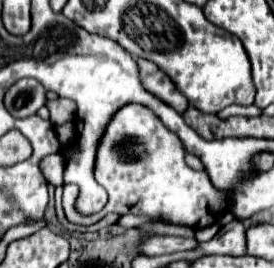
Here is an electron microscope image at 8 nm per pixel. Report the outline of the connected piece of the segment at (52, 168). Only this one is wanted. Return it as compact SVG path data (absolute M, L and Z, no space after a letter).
M49 155L49 157L45 157L45 159L41 161L41 171L43 171L45 179L47 179L51 185L55 185L55 187L63 185L65 163L63 163L61 155Z

